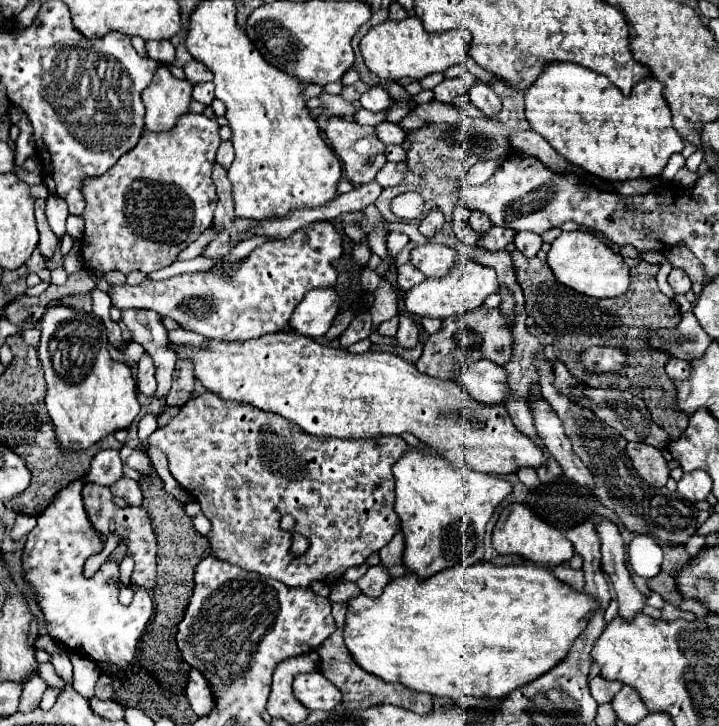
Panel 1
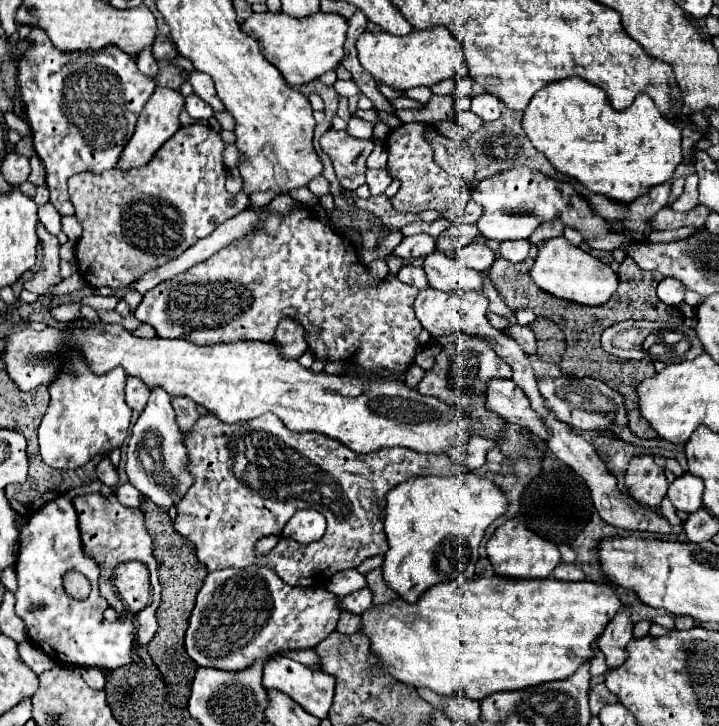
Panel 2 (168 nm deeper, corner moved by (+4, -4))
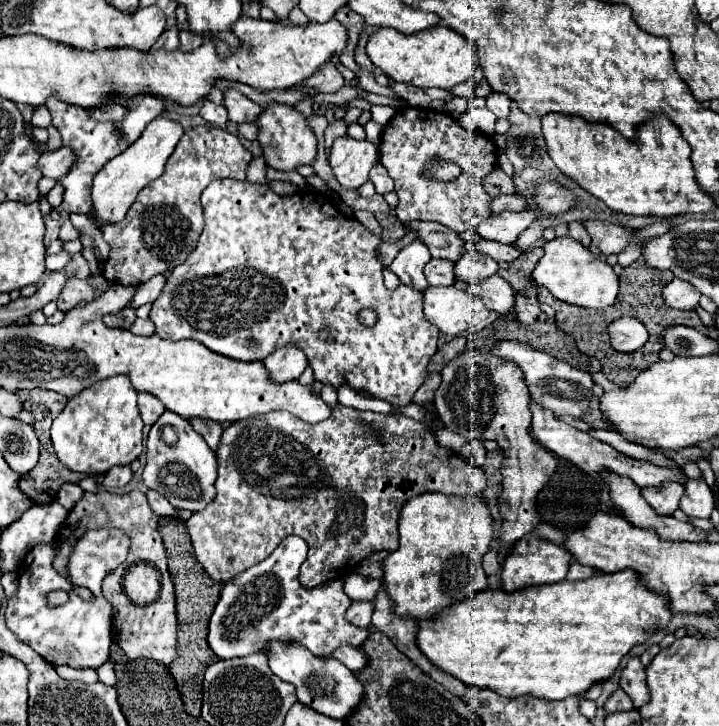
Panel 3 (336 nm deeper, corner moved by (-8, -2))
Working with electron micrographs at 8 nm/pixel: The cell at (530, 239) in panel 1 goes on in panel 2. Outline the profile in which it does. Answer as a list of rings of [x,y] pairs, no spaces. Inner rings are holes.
[[[508,241],[500,243],[500,257],[504,257],[510,263],[520,263],[528,257],[530,241]]]

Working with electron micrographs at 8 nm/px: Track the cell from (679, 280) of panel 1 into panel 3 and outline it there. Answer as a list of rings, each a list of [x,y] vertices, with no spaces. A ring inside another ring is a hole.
[[[672,279],[662,289],[662,297],[664,297],[668,307],[674,307],[674,309],[696,309],[698,299],[700,299],[700,291],[694,285],[690,285],[688,281]]]

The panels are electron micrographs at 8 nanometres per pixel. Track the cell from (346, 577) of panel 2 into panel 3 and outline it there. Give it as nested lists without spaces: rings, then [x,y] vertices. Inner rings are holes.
[[[350,573],[344,579],[344,591],[352,601],[372,601],[380,589],[380,581],[360,575],[360,573]]]

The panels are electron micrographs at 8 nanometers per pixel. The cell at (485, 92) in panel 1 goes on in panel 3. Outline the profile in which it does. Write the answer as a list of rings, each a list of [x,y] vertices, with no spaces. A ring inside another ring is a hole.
[[[492,91],[488,97],[486,97],[486,109],[490,109],[496,117],[508,117],[510,115],[510,97],[504,95],[504,93],[496,93]]]

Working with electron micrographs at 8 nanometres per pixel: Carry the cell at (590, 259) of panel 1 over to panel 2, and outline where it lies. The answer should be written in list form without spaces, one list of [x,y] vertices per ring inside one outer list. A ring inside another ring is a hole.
[[[564,237],[550,239],[538,249],[530,277],[542,291],[580,305],[602,305],[618,289],[618,275],[608,265],[582,251],[580,247],[570,245]]]

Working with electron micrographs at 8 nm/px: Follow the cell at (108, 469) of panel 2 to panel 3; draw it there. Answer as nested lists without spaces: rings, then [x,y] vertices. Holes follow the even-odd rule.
[[[118,465],[118,467],[112,467],[104,475],[102,485],[104,487],[124,487],[130,479],[132,479],[132,469],[128,465]]]

